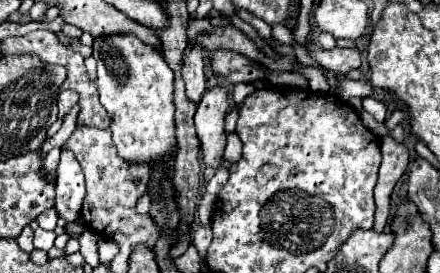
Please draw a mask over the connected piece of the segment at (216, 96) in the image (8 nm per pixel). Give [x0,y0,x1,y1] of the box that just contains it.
[196,85,230,167]

